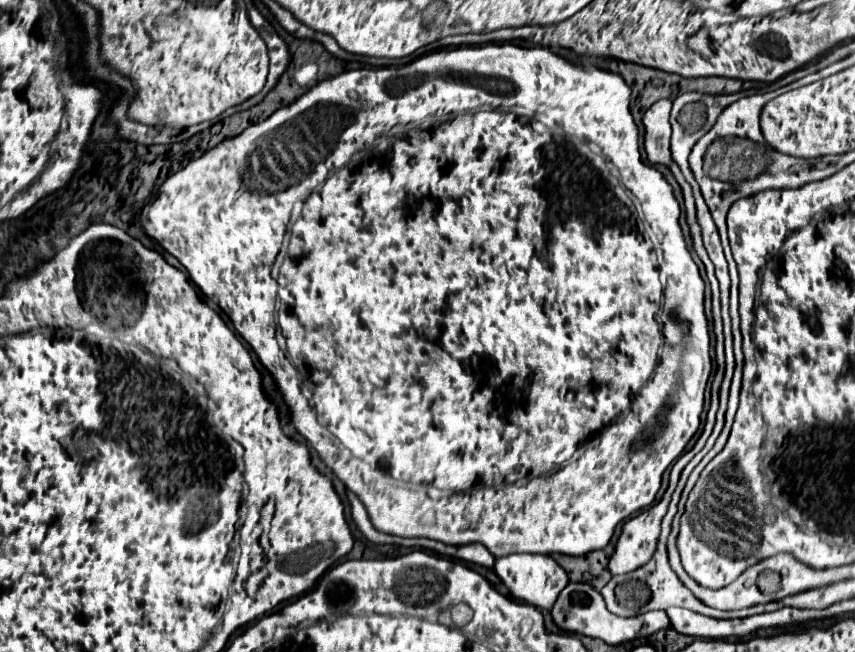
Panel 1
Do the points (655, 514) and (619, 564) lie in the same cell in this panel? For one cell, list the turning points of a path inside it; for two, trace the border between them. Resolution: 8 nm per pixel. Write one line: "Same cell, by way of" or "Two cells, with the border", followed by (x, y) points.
Same cell, by way of (654, 525), (628, 551)

